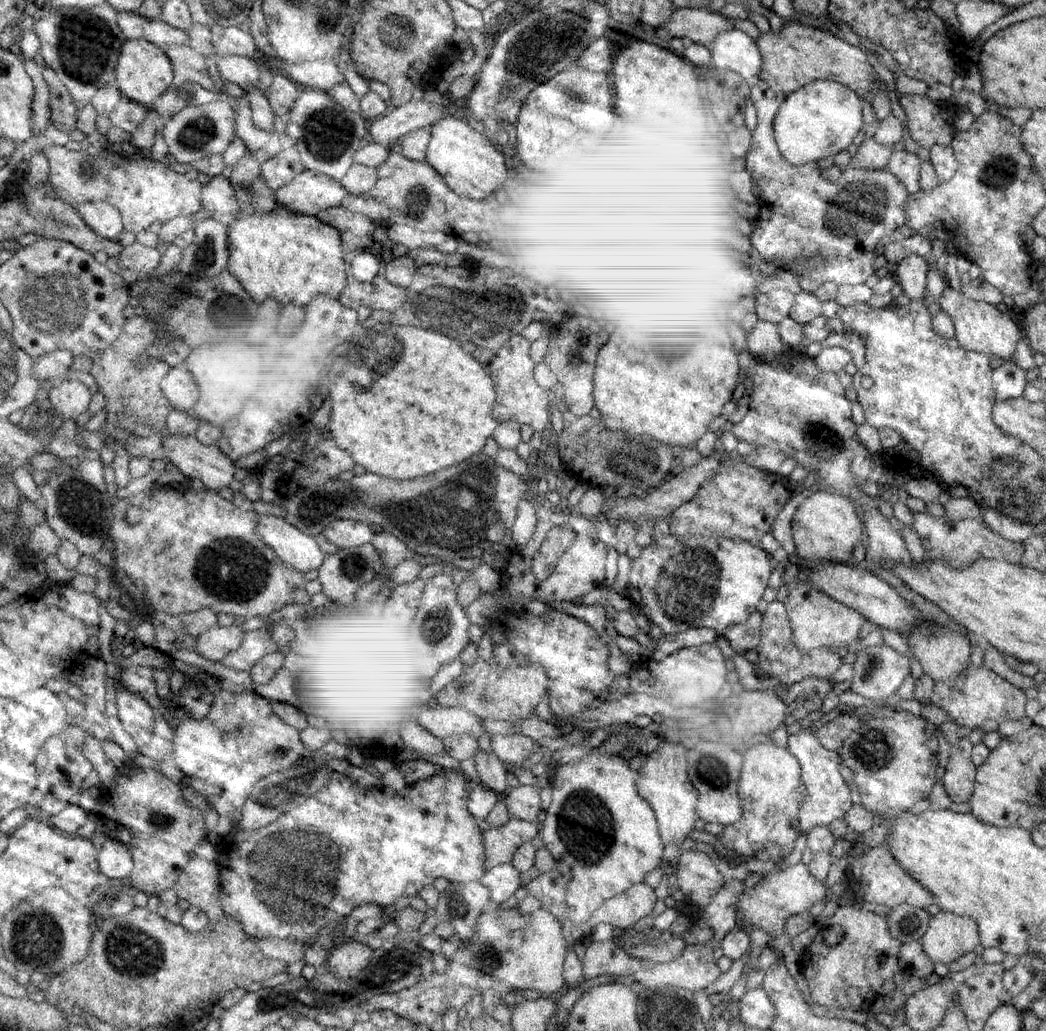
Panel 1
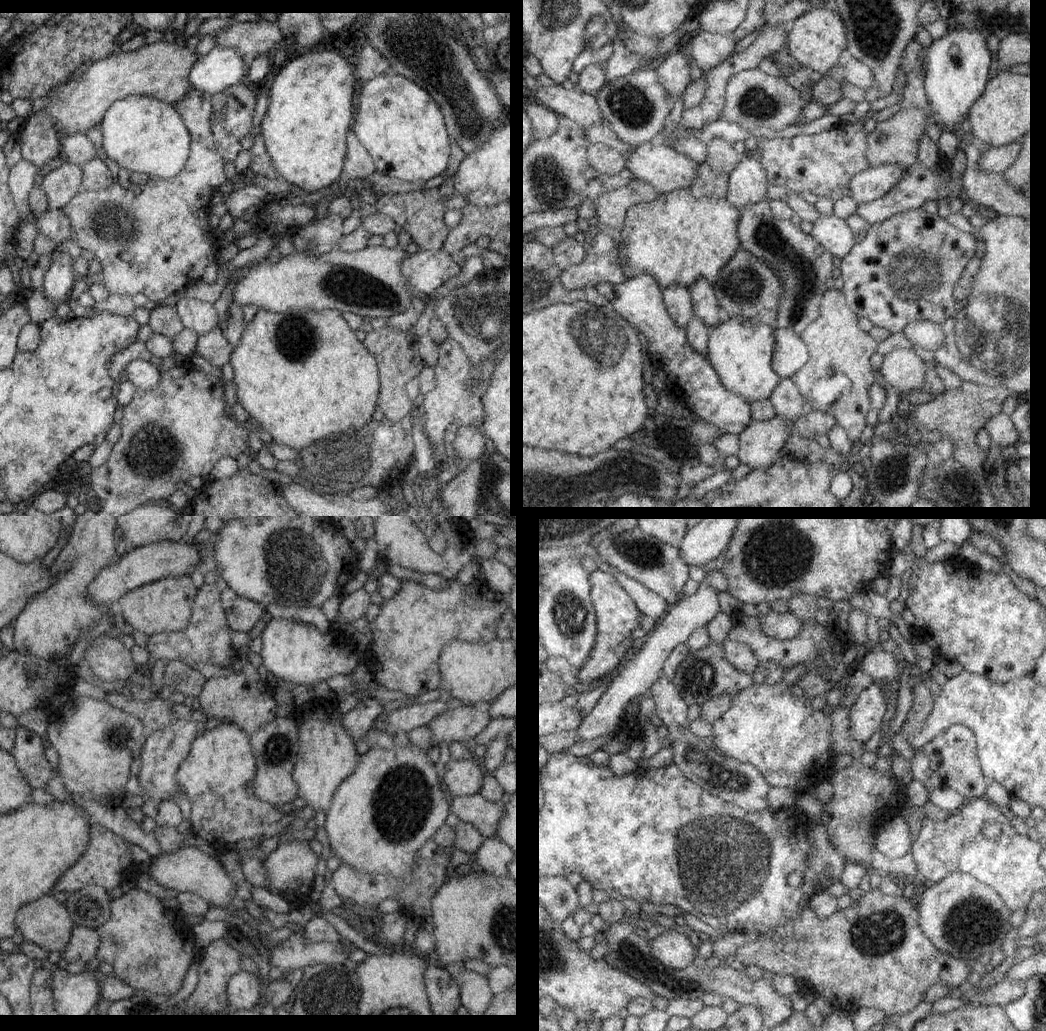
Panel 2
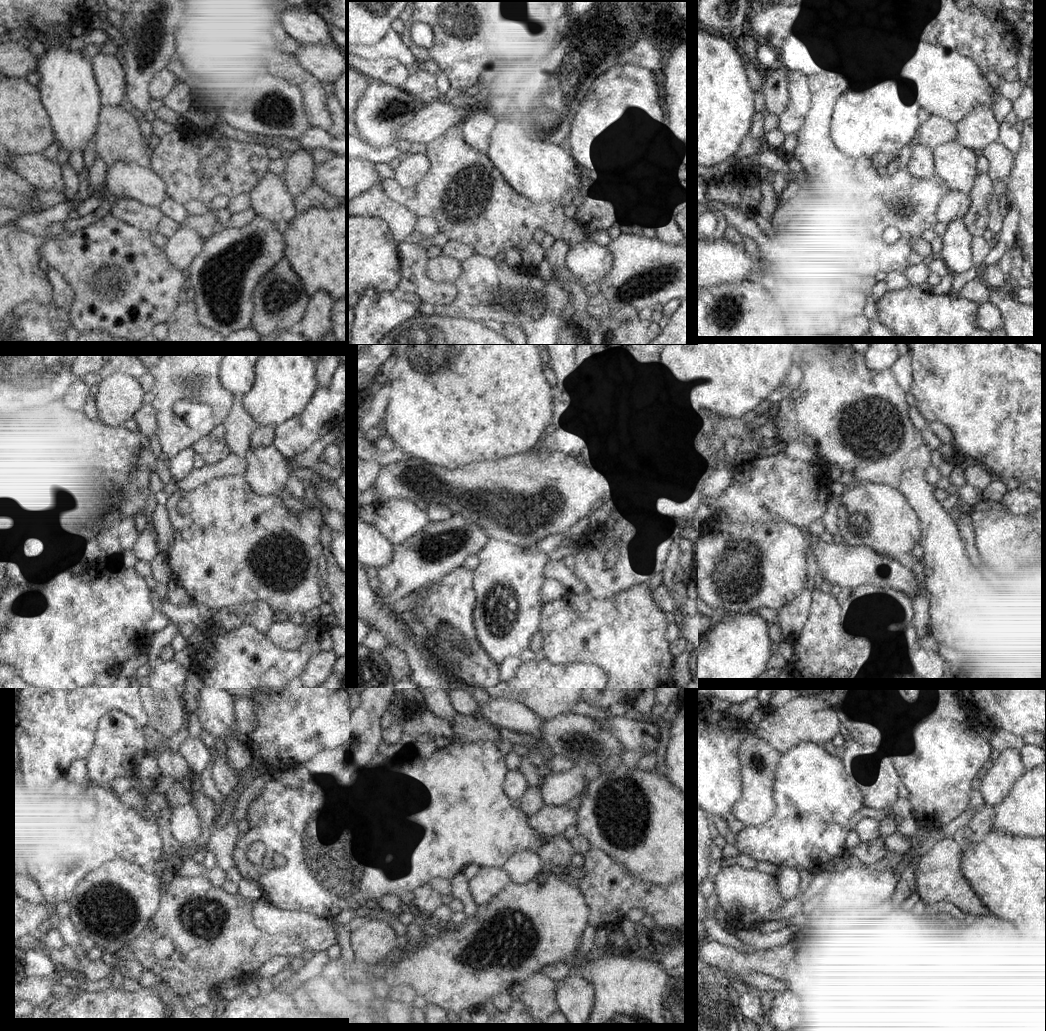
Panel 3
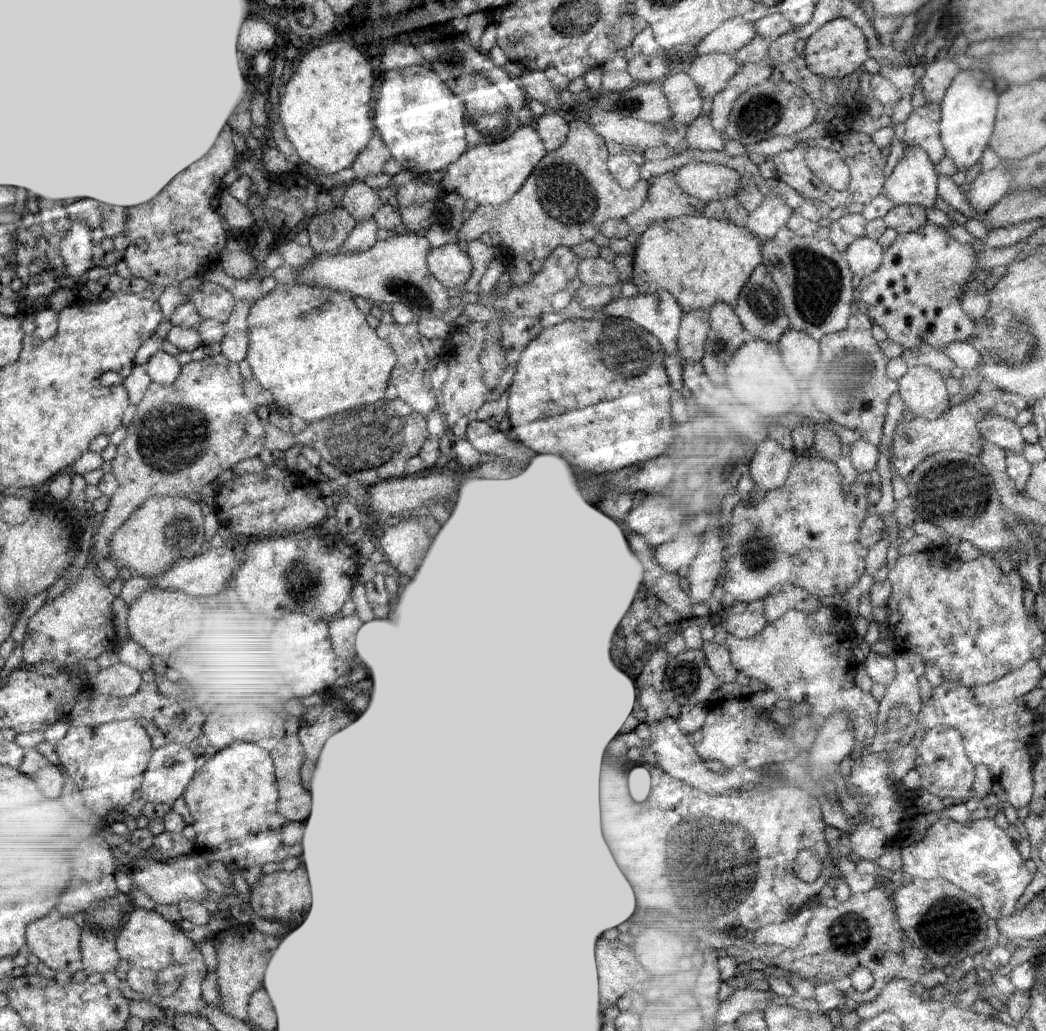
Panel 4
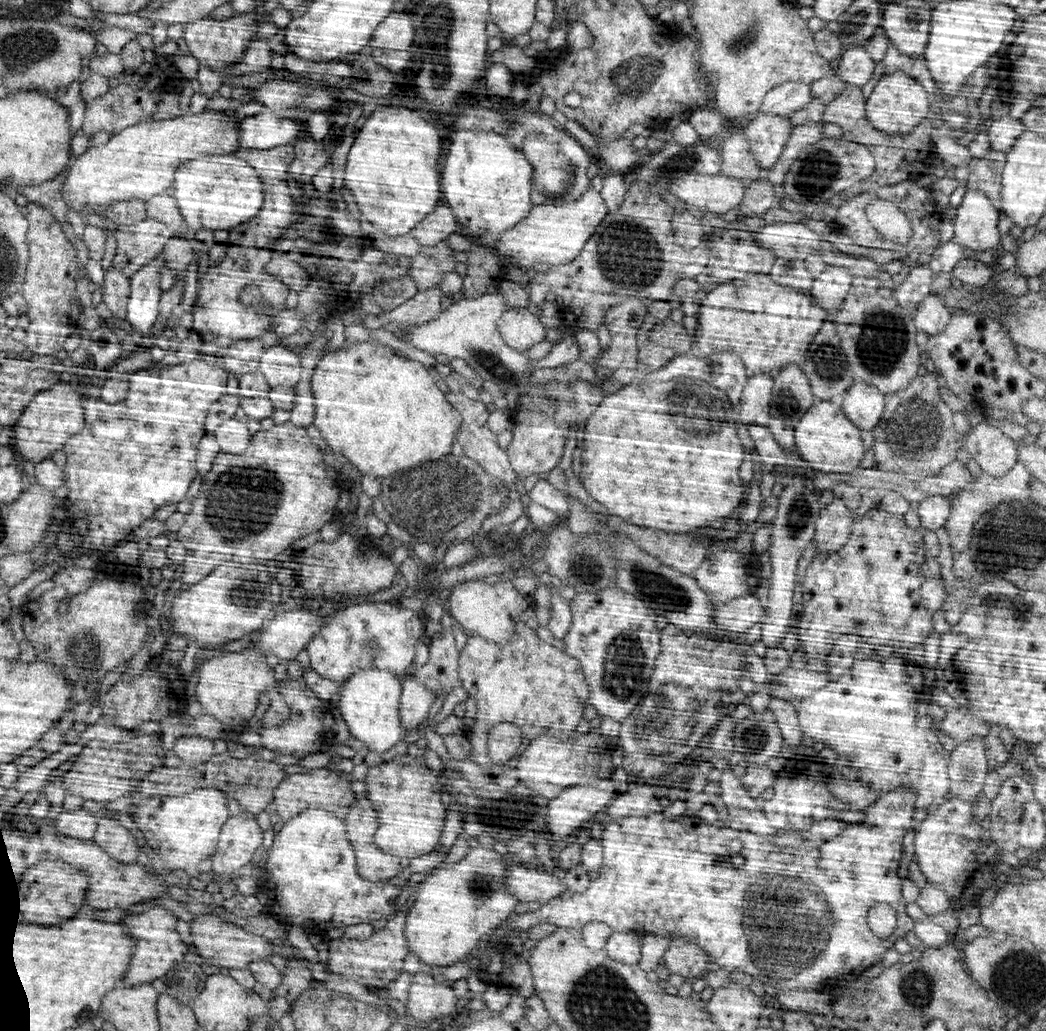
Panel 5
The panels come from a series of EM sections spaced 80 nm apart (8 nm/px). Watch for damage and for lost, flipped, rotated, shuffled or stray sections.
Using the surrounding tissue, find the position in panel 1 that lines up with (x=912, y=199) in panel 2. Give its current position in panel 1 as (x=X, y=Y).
(x=52, y=231)

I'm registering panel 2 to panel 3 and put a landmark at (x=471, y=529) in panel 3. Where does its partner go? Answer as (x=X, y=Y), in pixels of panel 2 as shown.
(x=597, y=532)

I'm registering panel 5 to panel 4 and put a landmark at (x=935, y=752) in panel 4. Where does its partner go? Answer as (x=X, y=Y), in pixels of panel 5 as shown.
(x=1007, y=805)

